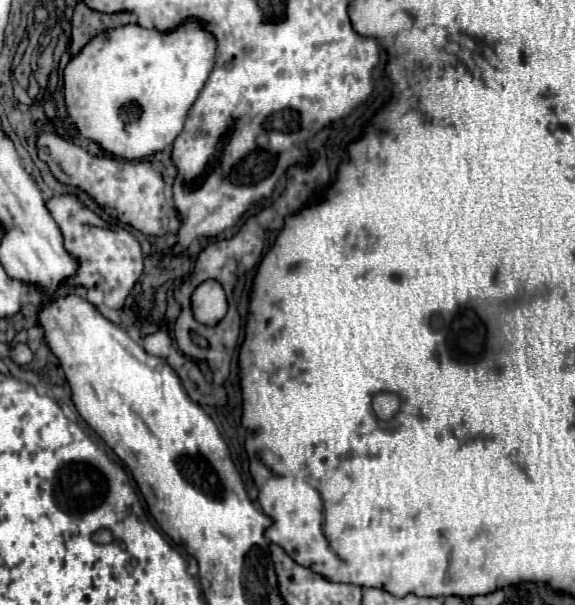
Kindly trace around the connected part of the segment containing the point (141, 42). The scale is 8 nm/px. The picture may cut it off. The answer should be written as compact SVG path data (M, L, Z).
M197 21L179 25L173 33L157 33L139 25L123 25L119 29L97 35L77 57L65 67L65 103L67 111L81 131L115 157L135 161L169 147L183 131L189 107L203 89L215 65L215 39Z

